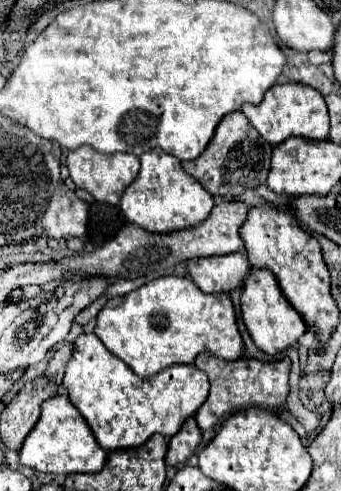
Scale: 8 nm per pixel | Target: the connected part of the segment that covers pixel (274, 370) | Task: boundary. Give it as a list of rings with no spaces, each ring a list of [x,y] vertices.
[[[203,352],[195,358],[195,366],[199,370],[203,370],[211,382],[211,392],[195,416],[197,424],[203,432],[217,428],[225,418],[235,414],[241,406],[245,406],[245,408],[249,408],[249,406],[277,408],[287,400],[289,370],[291,370],[289,358],[279,360],[279,362],[259,362],[253,358],[239,358],[235,362],[227,362],[227,360],[211,356],[209,352]]]

